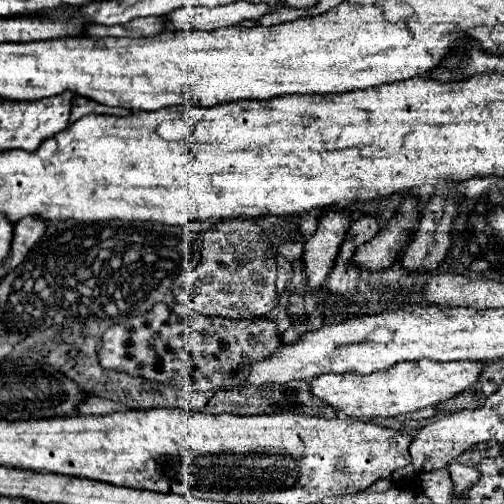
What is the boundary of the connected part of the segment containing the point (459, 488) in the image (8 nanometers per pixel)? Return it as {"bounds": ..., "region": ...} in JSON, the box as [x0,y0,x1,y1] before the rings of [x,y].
{"bounds":[449,464,481,494],"region":[[[449,464],[449,476],[453,480],[453,494],[469,492],[469,488],[481,478],[481,472],[477,472],[477,466],[463,466],[463,464]]]}

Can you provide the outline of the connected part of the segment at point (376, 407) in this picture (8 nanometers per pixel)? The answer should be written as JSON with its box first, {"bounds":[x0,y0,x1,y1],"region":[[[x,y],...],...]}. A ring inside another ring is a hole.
{"bounds":[311,360,485,420],"region":[[[417,360],[395,364],[385,372],[373,372],[369,376],[357,376],[355,372],[323,374],[311,380],[311,394],[325,400],[335,410],[343,410],[349,418],[371,420],[375,416],[399,416],[427,406],[443,404],[449,398],[455,398],[457,394],[471,390],[477,384],[483,368],[485,362],[439,364],[435,360]]]}

